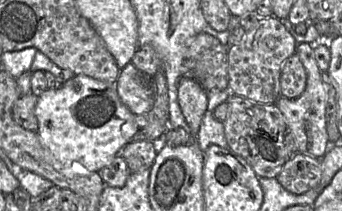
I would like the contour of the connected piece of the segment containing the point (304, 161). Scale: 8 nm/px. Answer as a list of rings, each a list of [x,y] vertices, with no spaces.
[[[297,153],[284,163],[276,178],[284,189],[300,195],[316,188],[321,176],[321,159]]]

